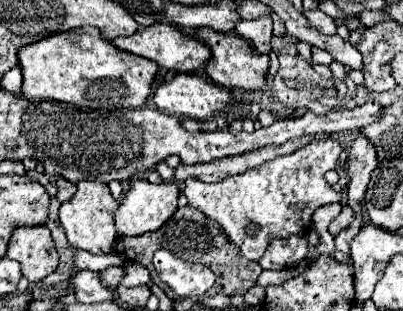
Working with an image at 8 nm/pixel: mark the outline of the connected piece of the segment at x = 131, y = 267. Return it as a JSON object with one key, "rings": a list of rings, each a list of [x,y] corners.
{"rings":[[[124,262],[124,278],[120,282],[120,286],[138,286],[138,284],[150,284],[152,278],[150,278],[150,272],[146,268],[142,268],[140,264],[134,264],[134,262]]]}

